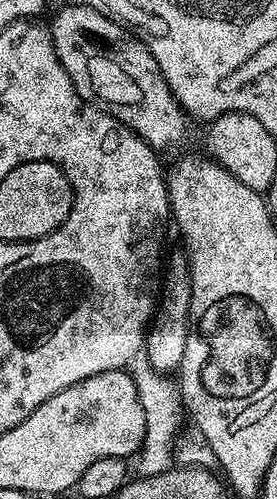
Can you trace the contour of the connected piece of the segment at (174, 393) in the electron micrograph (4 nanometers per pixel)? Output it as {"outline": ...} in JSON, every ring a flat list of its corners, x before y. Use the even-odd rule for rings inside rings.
{"outline":[[138,357,131,364,131,374,137,392,139,405,143,405,145,418,145,436,141,442,141,450,135,456,137,462,136,474,142,479,159,477,159,473,170,470,174,466,174,447,177,437,183,430,187,419,187,412,181,402,181,393,176,382,173,383,168,374,157,371,149,363,148,358],[182,422,182,423,181,423]]}

